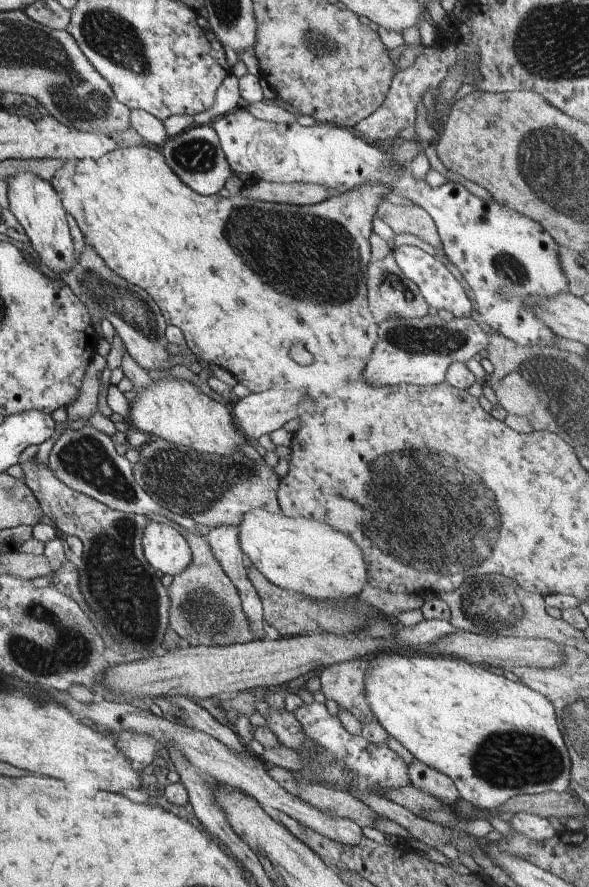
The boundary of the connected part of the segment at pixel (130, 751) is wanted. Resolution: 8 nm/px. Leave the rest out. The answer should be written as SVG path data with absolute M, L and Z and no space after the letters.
M130 731L121 732L116 737L115 745L130 761L140 762L145 767L152 763L156 754L160 755L162 753L155 743L154 738L138 734L135 735Z

